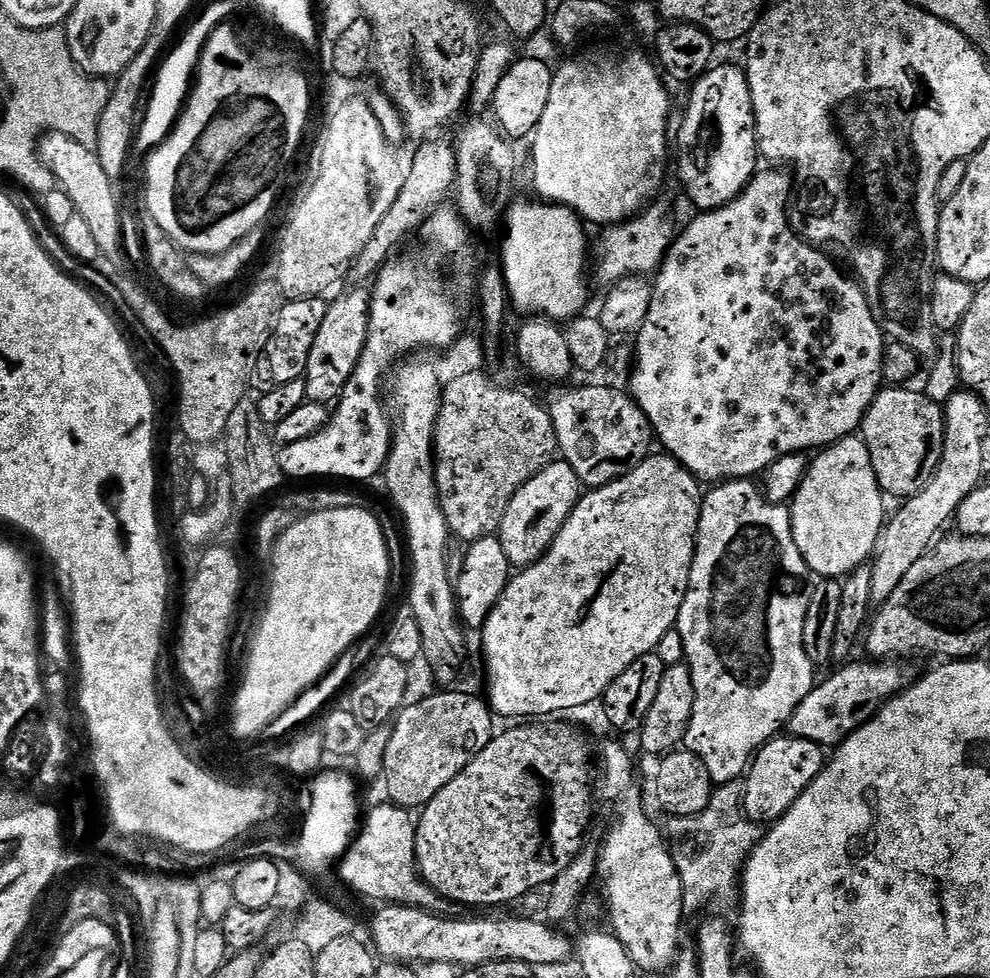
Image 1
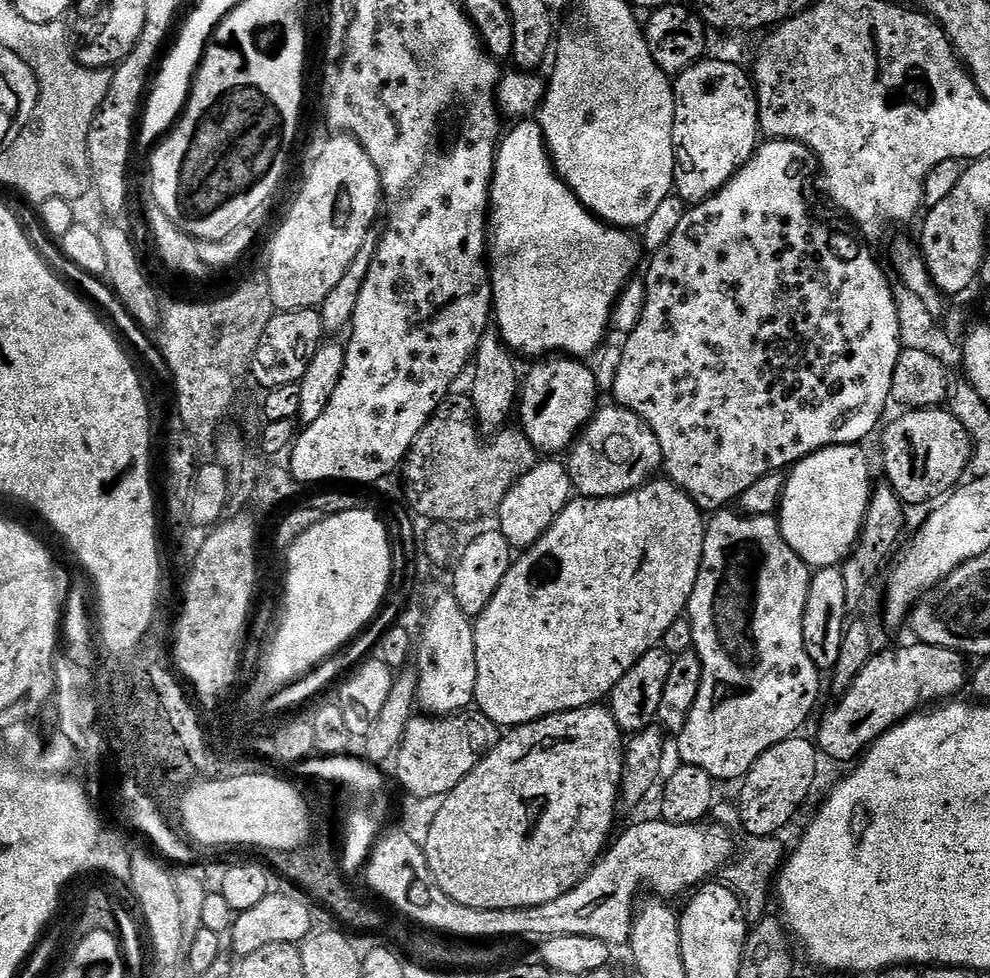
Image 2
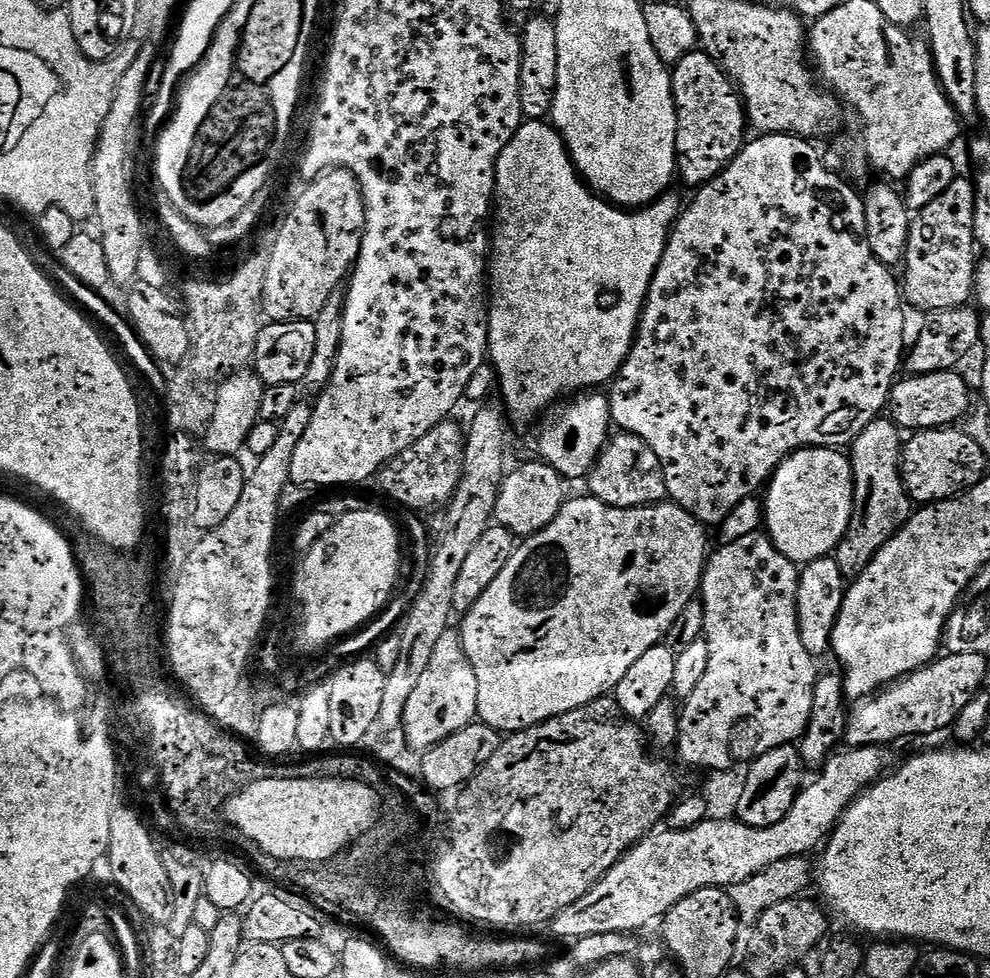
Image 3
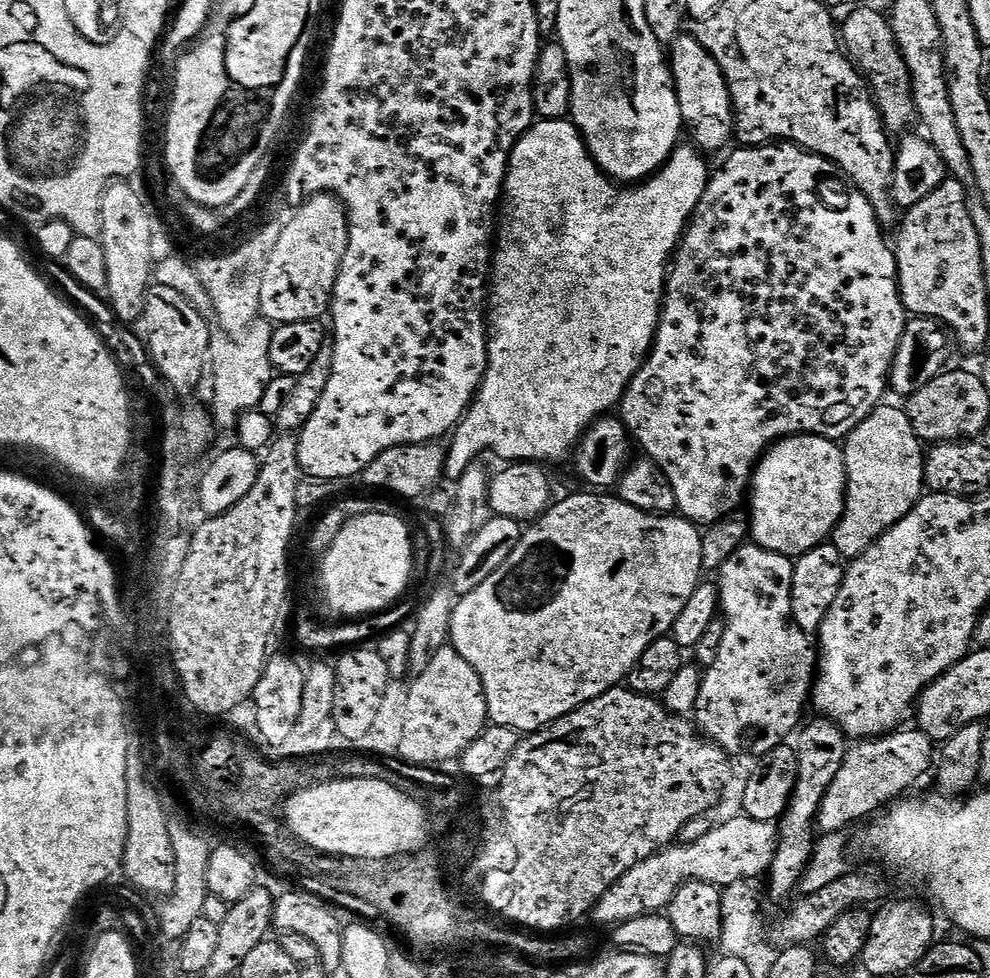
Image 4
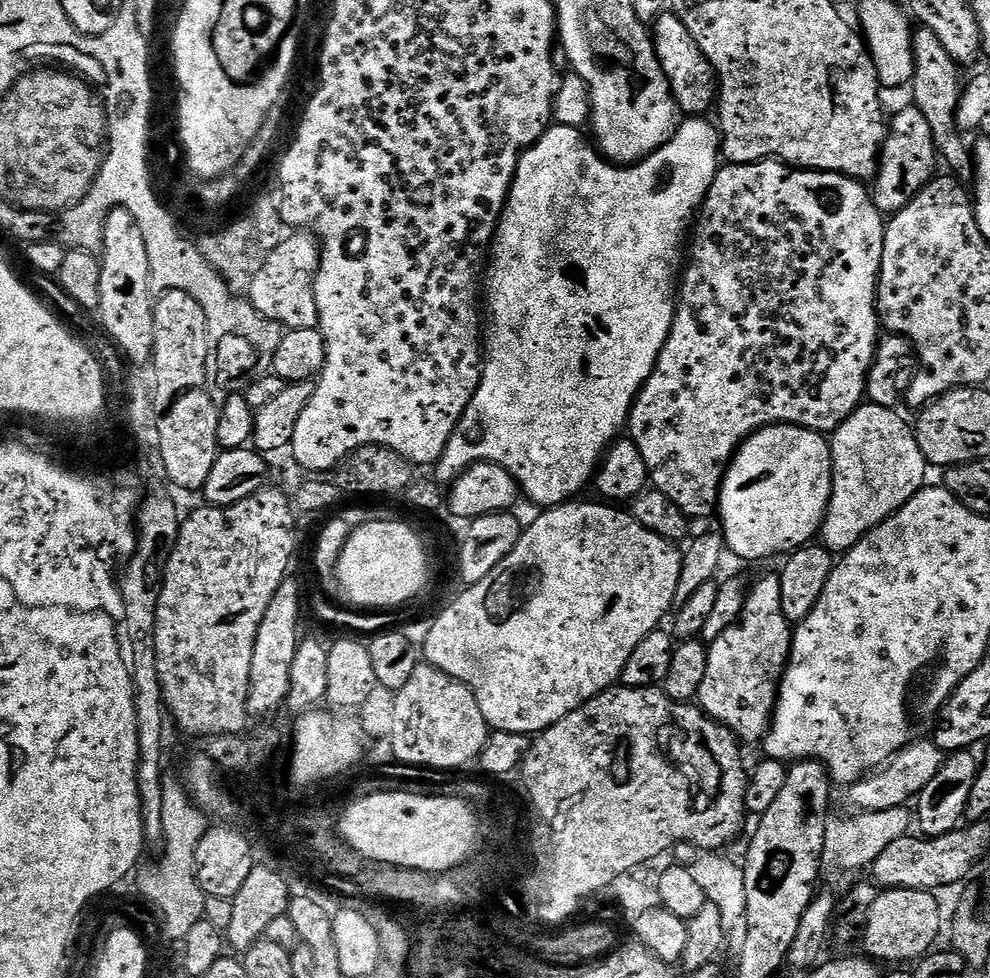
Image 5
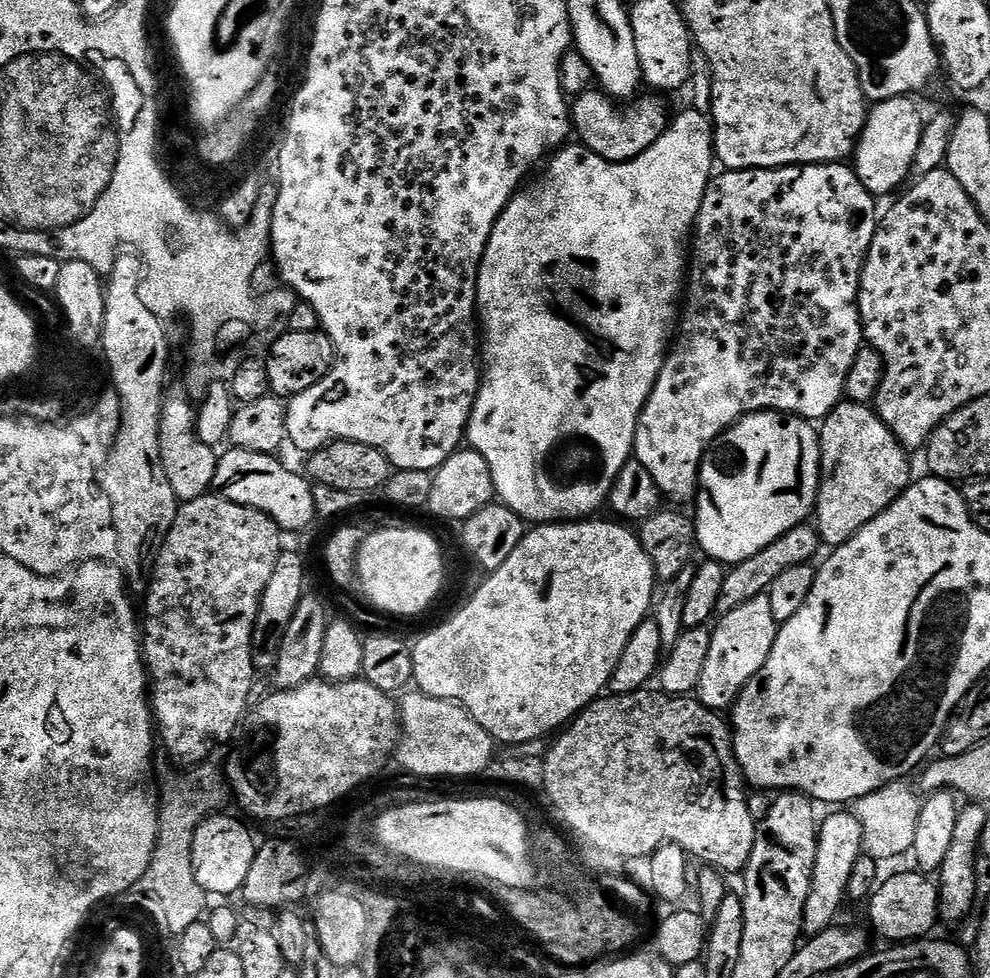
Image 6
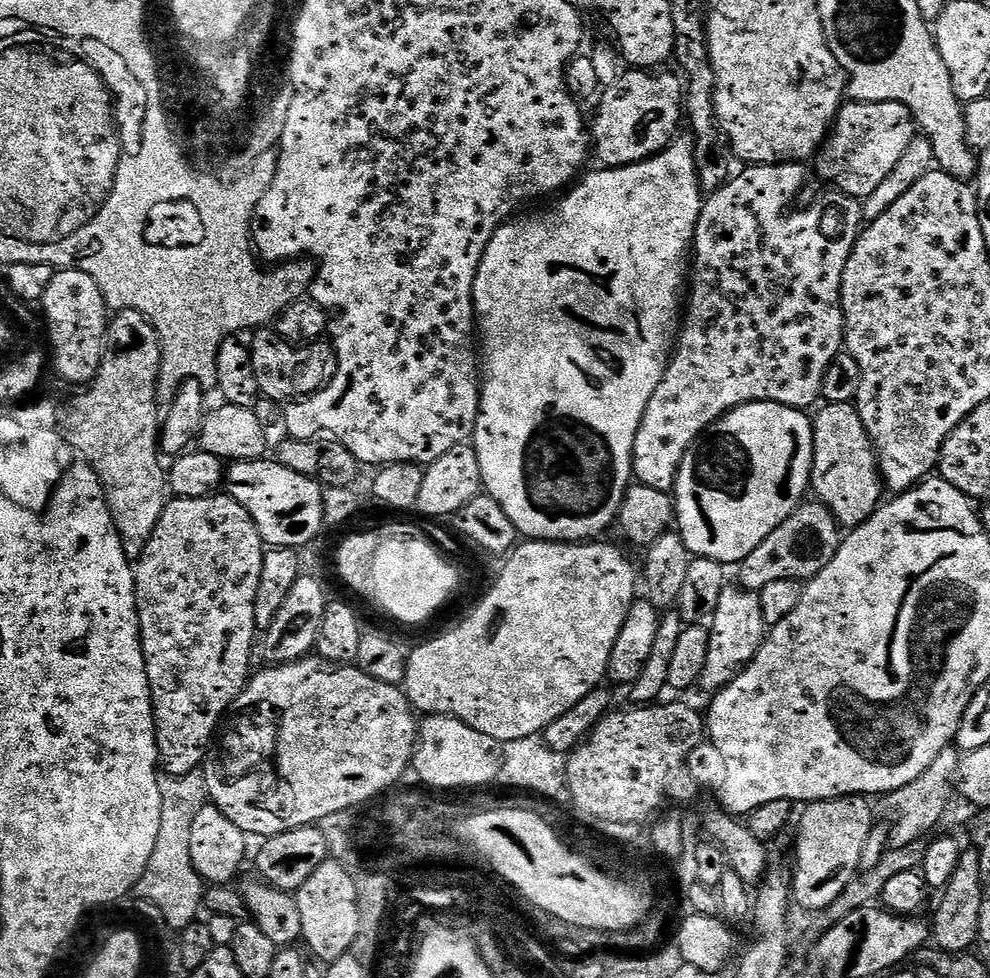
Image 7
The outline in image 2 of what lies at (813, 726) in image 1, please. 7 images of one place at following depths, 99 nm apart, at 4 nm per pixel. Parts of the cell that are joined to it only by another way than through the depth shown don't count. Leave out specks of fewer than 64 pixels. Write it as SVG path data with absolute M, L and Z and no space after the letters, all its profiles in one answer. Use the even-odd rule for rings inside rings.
M911 642L905 648L900 648L897 652L877 651L871 660L864 664L864 668L854 678L850 690L846 690L839 697L840 700L824 717L820 720L820 729L814 735L815 743L819 751L824 752L832 760L837 760L840 764L851 765L864 755L869 746L874 743L882 734L886 734L894 725L905 720L907 716L913 715L917 711L919 704L932 706L937 702L947 702L959 697L960 692L965 691L970 680L970 668L965 657L954 650L946 650L942 646L930 646L919 642Z

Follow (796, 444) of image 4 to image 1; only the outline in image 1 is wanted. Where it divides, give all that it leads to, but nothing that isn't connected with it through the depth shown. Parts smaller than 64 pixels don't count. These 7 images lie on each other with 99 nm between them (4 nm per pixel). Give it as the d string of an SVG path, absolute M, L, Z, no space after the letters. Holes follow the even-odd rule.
M853 434L839 440L837 444L830 444L817 456L820 457L809 463L802 486L796 491L796 497L790 501L792 533L810 571L820 578L843 578L855 568L865 567L871 561L880 542L880 532L886 523L886 497L878 486L870 454L859 435Z

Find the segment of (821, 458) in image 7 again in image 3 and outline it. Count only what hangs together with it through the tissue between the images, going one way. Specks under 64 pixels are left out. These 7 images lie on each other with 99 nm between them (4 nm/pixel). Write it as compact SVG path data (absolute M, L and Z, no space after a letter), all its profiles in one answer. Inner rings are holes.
M877 418L858 434L858 438L850 445L850 459L852 462L852 517L844 540L836 547L835 557L838 570L842 570L845 578L854 578L867 564L872 561L874 554L894 538L894 534L908 521L914 511L914 501L908 495L904 486L902 471L902 435L901 429L891 418Z

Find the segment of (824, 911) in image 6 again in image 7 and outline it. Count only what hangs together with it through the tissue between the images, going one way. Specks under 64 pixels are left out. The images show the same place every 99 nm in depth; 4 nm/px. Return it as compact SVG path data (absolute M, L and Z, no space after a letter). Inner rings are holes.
M840 796L837 800L818 800L807 805L804 817L800 820L800 833L796 836L796 869L790 872L792 900L796 908L818 911L830 907L831 903L860 872L859 858L862 846L874 826L872 808L863 796Z

